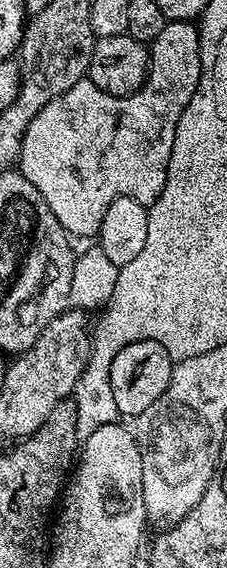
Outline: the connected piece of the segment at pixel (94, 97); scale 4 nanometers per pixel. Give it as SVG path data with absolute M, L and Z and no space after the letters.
M168 20L165 21L162 32L158 32L158 36L150 44L148 81L140 89L126 96L114 96L102 92L102 88L98 88L90 81L81 80L74 84L74 88L62 92L62 96L50 100L50 104L46 104L46 108L42 108L42 112L38 112L38 116L34 116L34 120L30 120L30 124L22 136L18 173L26 180L30 180L30 184L34 184L34 188L38 188L38 192L42 192L42 200L46 200L46 204L50 204L50 212L54 212L58 224L62 224L62 228L69 236L75 236L79 239L78 237L88 238L91 234L92 237L99 235L100 225L106 216L106 208L110 208L110 204L114 204L114 200L118 200L122 196L130 196L134 200L138 200L138 204L147 207L153 206L158 200L158 196L162 196L162 188L166 188L166 172L170 164L170 152L174 148L174 132L178 128L178 120L182 116L186 104L190 104L190 100L198 88L200 73L203 71L204 61L200 55L200 31L197 23L192 20L187 22Z

